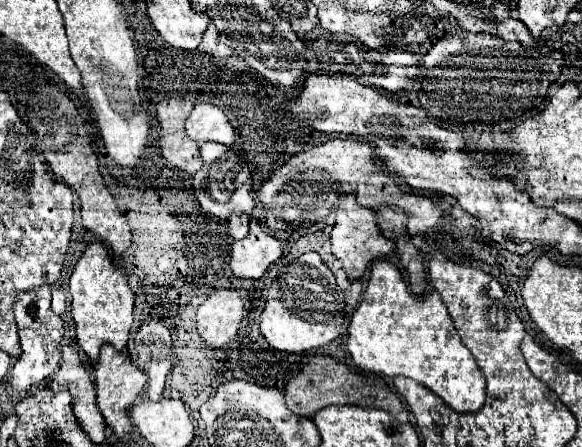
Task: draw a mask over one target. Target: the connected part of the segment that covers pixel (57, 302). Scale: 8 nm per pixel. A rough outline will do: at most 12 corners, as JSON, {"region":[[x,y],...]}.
{"region":[[52,287],[52,311],[66,313],[66,295],[60,287]]}

